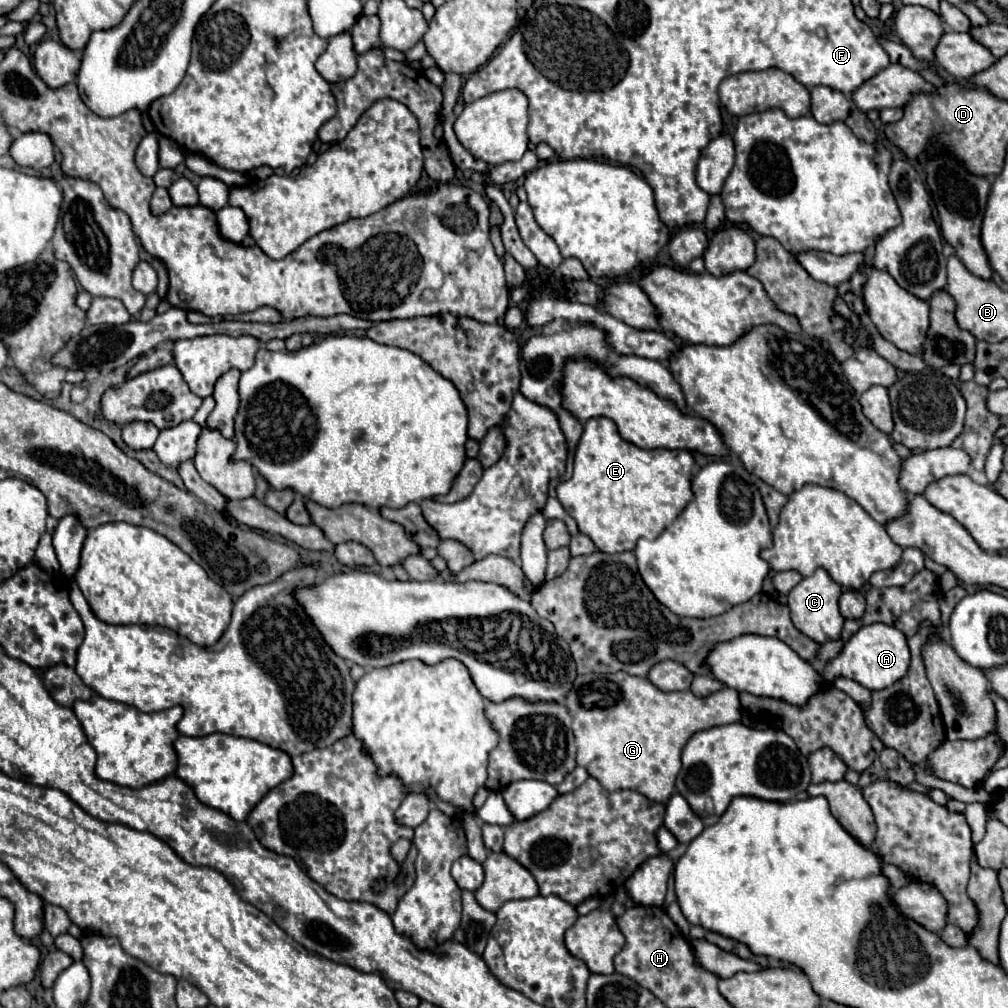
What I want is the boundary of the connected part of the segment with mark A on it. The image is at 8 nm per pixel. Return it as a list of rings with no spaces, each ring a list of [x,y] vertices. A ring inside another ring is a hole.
[[[872,623],[872,625],[860,627],[844,643],[838,657],[834,657],[832,661],[828,661],[824,665],[822,677],[826,681],[832,681],[834,677],[842,675],[842,677],[858,681],[860,685],[864,685],[870,691],[876,691],[876,689],[890,687],[898,679],[902,679],[908,671],[908,663],[910,663],[910,651],[908,651],[908,643],[906,643],[904,633],[898,631],[896,627],[886,625],[886,623]]]

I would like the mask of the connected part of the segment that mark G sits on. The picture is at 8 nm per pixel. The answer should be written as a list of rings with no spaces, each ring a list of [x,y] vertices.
[[[624,671],[612,675],[578,675],[570,693],[566,695],[564,705],[572,713],[572,729],[576,735],[578,747],[578,765],[584,767],[594,779],[608,787],[608,791],[632,789],[646,795],[650,801],[666,805],[674,793],[674,781],[682,767],[680,753],[686,741],[702,729],[718,727],[724,723],[740,721],[742,707],[738,699],[738,691],[730,687],[722,687],[718,693],[712,693],[704,699],[694,697],[692,691],[672,691],[664,693],[654,687],[644,677],[632,677]]]

